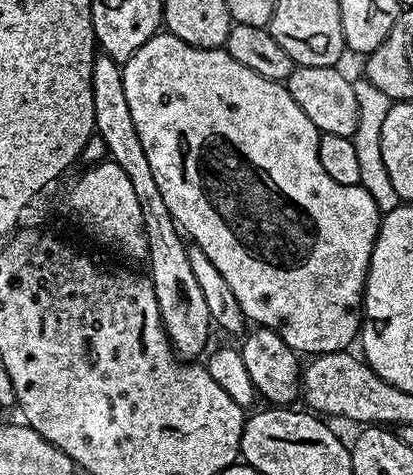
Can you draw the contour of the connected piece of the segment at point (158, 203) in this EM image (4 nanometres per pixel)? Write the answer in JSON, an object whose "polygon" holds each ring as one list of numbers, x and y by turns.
{"polygon":[[103,52,97,53,92,65,91,90,94,92,95,133,102,139,109,159,126,173,131,187,134,188,138,208,142,211,144,235,148,241,147,273,151,277,154,296,158,300,158,312,164,330,172,342,172,349,181,359,199,359,196,357,205,353,204,345,207,344,208,337,214,334,212,317,206,308,206,299,202,296,198,280,190,268,185,235,178,229,171,212,164,214,164,210,169,209,154,181,150,162,146,159,146,152,143,151,134,126,130,106,126,101,123,69,110,55]]}

